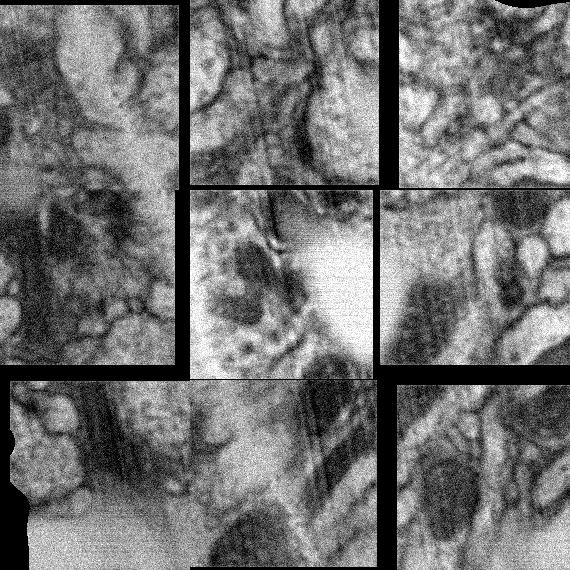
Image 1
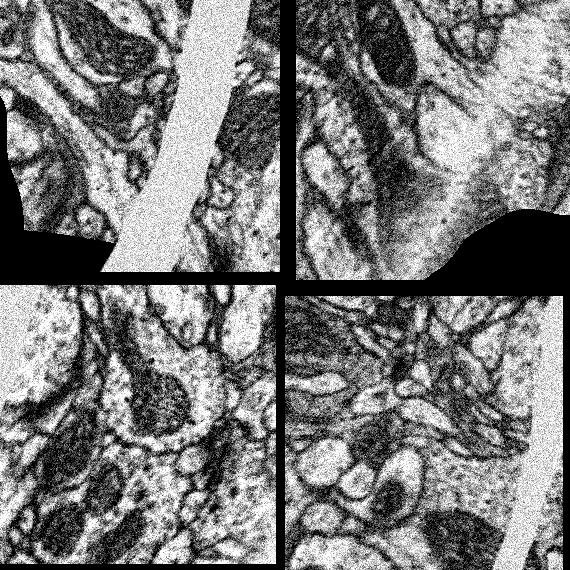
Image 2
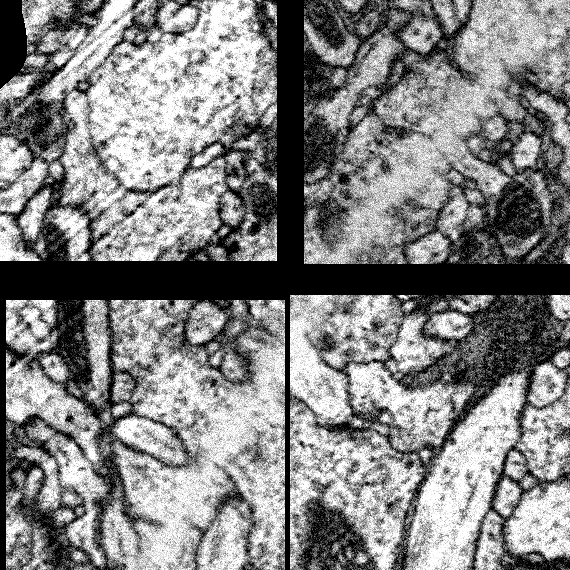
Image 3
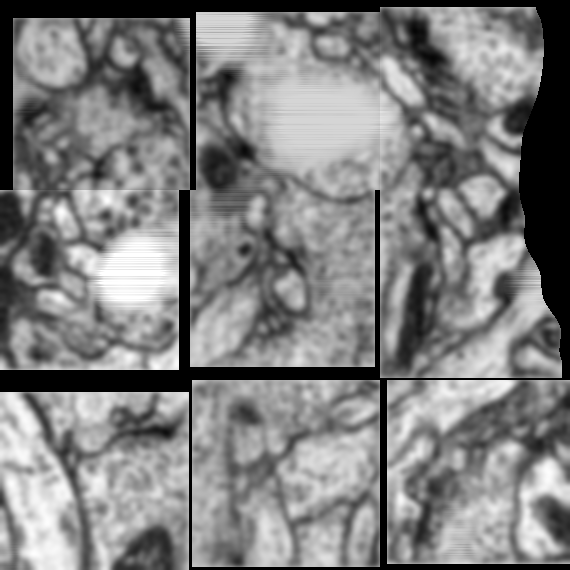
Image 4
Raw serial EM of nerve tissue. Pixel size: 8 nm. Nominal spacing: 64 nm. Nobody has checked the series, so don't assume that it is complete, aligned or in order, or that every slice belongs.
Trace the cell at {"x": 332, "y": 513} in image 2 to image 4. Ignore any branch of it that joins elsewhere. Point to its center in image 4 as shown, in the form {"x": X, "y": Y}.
{"x": 452, "y": 210}

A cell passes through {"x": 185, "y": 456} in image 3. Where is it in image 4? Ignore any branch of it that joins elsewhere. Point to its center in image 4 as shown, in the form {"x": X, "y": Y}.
{"x": 363, "y": 407}

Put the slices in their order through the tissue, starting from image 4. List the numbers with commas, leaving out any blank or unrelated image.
4, 3, 1, 2

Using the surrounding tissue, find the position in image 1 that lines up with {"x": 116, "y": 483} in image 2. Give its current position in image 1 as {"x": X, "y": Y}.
{"x": 238, "y": 254}

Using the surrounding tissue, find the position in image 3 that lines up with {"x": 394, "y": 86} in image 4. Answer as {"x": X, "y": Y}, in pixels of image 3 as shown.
{"x": 99, "y": 55}

